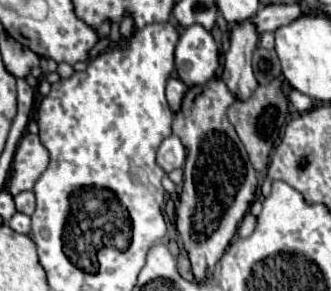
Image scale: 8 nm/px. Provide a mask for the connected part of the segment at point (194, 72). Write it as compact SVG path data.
M200 24L186 28L176 44L176 72L186 86L202 86L216 76L218 46Z

